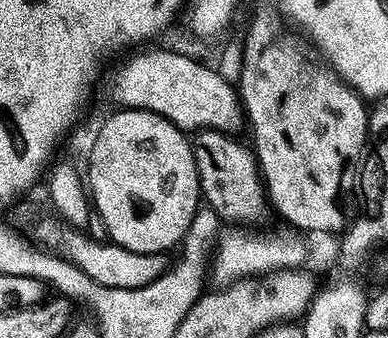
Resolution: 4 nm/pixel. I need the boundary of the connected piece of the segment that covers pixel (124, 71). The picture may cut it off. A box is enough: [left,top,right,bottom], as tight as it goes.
[110,49,244,133]

